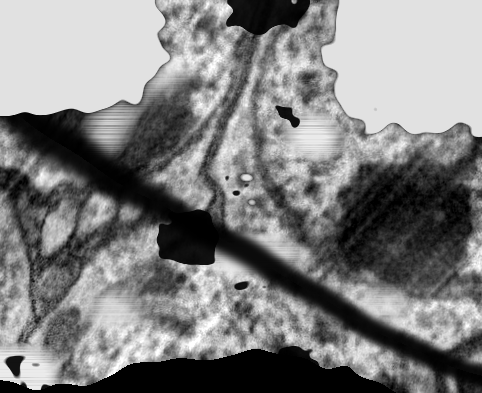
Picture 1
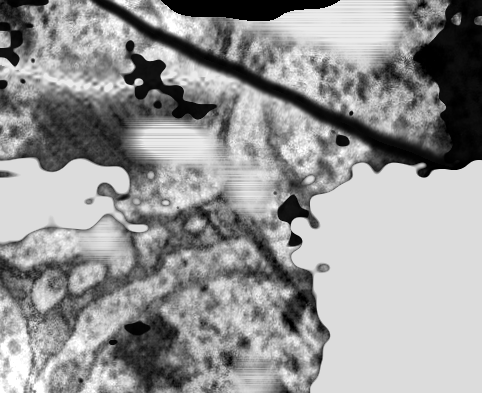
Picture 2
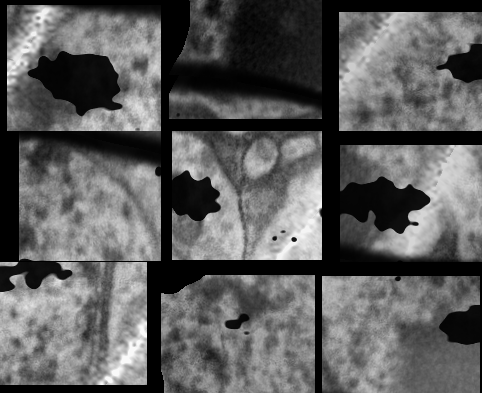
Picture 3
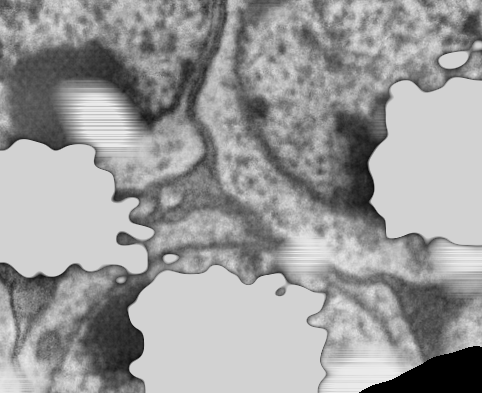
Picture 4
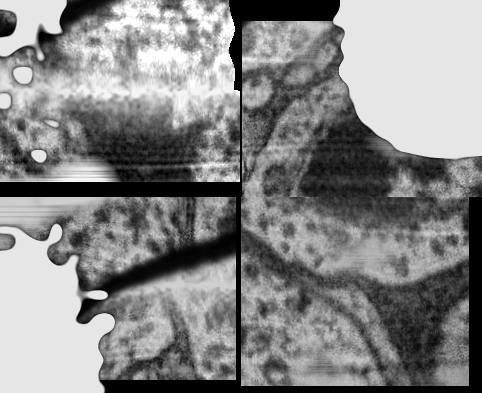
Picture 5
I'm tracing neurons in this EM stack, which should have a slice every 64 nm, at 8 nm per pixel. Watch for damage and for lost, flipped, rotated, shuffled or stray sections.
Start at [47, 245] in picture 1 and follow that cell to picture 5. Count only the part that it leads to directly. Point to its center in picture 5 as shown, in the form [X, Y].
[257, 92]

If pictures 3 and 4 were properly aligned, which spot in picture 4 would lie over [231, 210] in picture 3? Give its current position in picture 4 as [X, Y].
[3, 307]

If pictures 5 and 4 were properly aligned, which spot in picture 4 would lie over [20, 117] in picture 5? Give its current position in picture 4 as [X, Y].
[287, 133]

